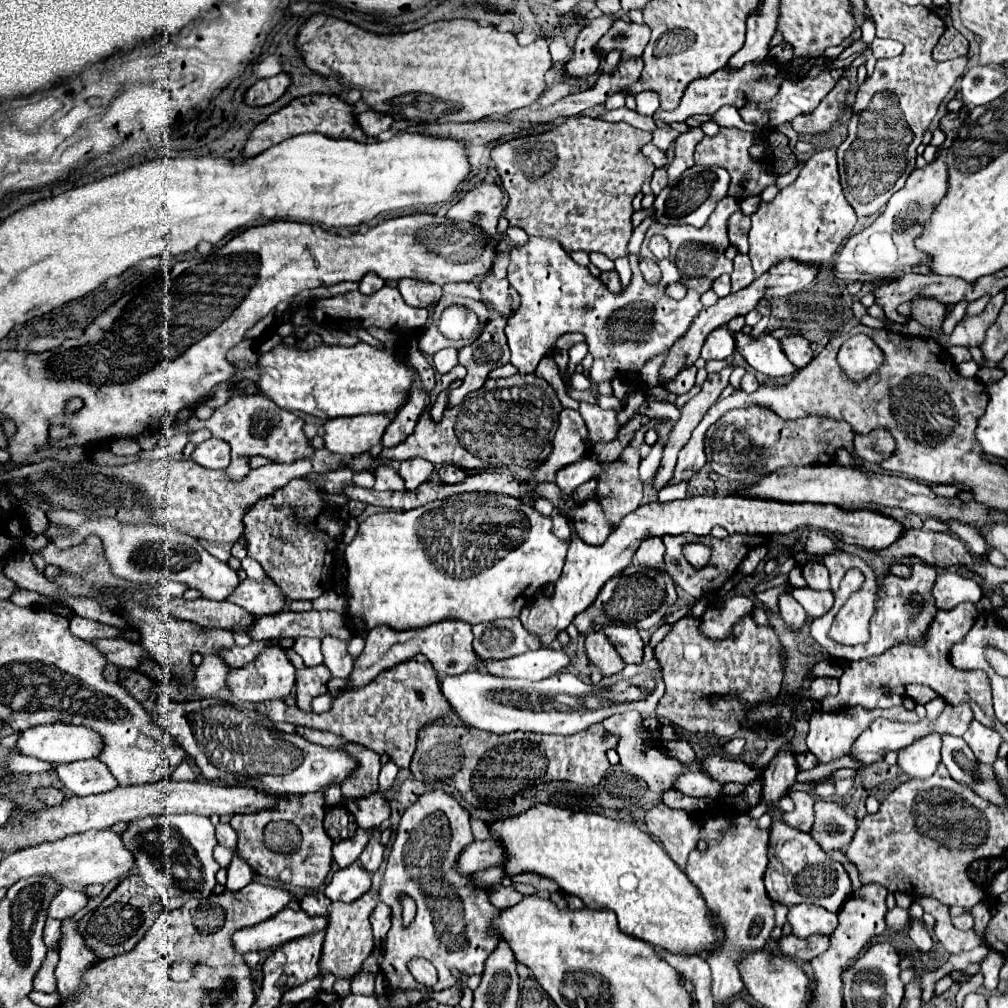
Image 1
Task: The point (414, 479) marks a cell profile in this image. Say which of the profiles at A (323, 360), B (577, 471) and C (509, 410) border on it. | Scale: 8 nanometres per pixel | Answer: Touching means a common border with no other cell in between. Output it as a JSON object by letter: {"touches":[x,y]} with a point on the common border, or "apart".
{"A":"apart","B":"apart","C":{"touches":[418,457]}}

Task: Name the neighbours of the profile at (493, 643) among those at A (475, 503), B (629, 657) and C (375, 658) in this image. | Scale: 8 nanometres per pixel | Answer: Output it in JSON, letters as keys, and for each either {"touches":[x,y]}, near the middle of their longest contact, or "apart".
{"A":{"touches":[495,620]},"B":"apart","C":{"touches":[474,648]}}

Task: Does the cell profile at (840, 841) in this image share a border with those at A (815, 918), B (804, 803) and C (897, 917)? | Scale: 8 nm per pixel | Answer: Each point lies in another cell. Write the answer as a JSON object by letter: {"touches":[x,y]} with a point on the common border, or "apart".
{"A":"apart","B":{"touches":[814,815]},"C":"apart"}

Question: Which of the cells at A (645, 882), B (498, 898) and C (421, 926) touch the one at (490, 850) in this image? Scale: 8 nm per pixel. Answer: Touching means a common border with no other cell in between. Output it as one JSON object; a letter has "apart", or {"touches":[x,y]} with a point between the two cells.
{"A":{"touches":[501,846]},"B":"apart","C":{"touches":[458,858]}}

